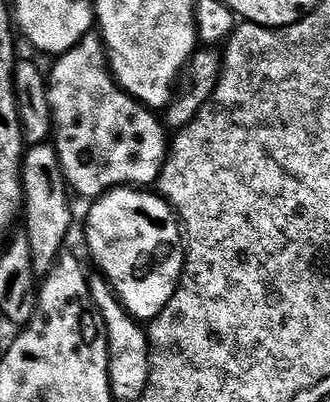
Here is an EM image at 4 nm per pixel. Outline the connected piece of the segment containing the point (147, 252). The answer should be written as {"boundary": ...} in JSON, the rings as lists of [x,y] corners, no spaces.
{"boundary":[[[117,187],[98,197],[87,216],[87,244],[100,273],[115,290],[123,307],[140,322],[154,321],[173,298],[183,278],[185,263],[185,228],[170,202],[158,191],[142,187]]]}

